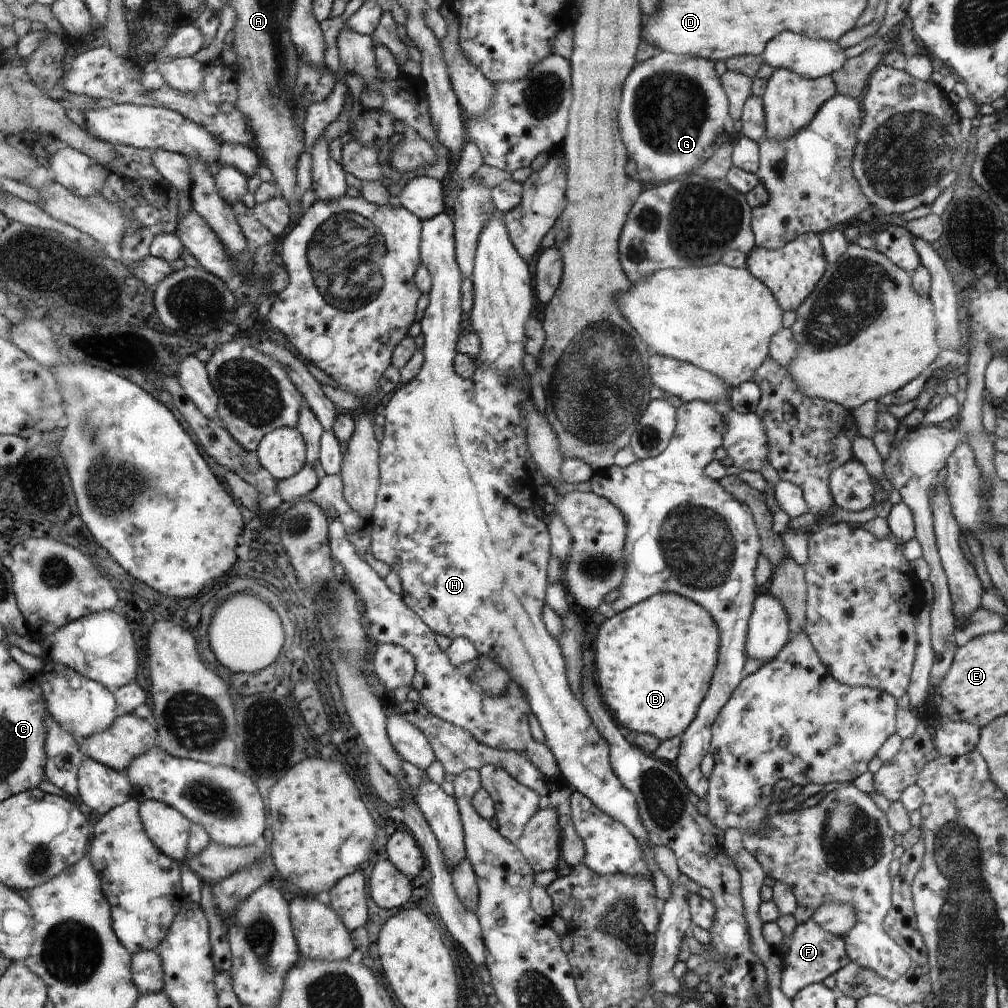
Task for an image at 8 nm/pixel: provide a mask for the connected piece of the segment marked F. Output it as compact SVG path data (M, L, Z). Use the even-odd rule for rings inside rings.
M807 919L805 922L798 923L794 932L790 936L783 936L782 945L788 946L788 950L779 951L783 958L784 968L781 974L781 991L790 1000L796 998L798 994L814 982L822 982L826 976L835 974L848 964L847 950L844 950L844 943L840 936L828 932L814 919Z

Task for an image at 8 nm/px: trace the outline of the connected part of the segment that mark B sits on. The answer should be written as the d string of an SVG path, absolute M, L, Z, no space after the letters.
M658 593L652 595L649 599L643 600L633 607L628 607L626 612L617 612L611 618L606 619L596 630L598 634L596 641L594 641L592 649L595 653L594 668L598 673L598 688L600 690L601 698L604 704L611 711L612 716L620 726L628 728L628 730L634 730L638 733L648 733L655 736L659 741L673 739L680 736L688 726L694 717L696 716L698 707L702 702L706 692L708 692L710 686L710 678L716 668L718 660L719 649L719 632L717 629L716 621L710 616L707 610L702 608L702 605L683 597L676 593Z

